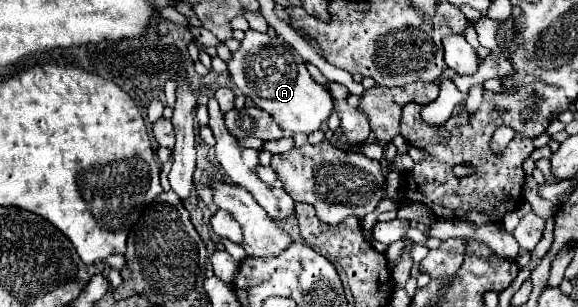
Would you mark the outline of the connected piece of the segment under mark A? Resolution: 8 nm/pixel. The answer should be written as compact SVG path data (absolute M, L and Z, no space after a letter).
M248 30L240 50L234 52L232 60L228 62L228 72L240 92L248 96L258 108L266 110L286 132L310 134L318 130L332 112L330 92L312 80L302 56L288 44L270 38L268 34Z

